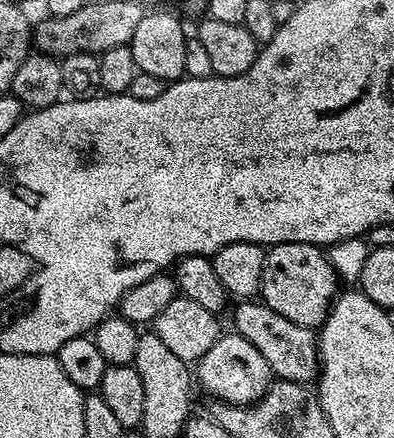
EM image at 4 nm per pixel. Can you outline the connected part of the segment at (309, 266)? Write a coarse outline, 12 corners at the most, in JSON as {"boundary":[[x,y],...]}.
{"boundary":[[322,248],[266,250],[260,298],[320,328],[338,294]]}

